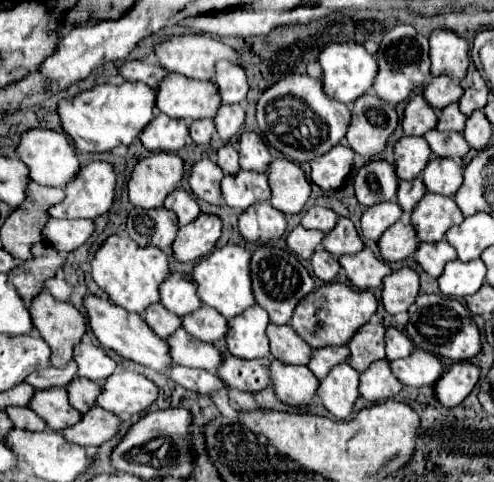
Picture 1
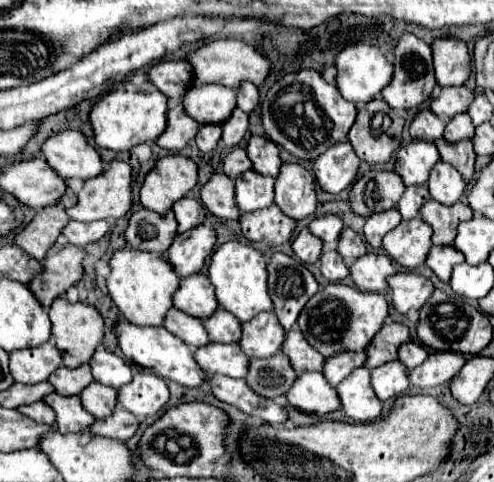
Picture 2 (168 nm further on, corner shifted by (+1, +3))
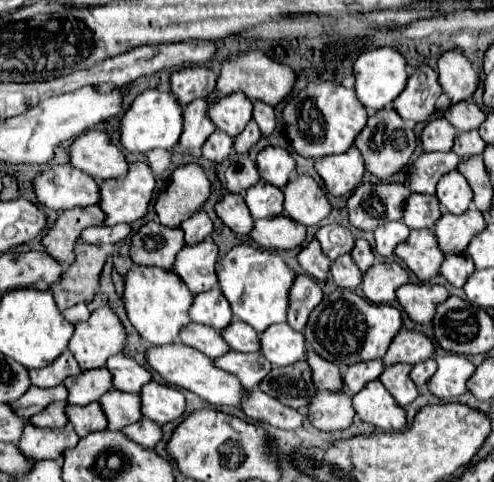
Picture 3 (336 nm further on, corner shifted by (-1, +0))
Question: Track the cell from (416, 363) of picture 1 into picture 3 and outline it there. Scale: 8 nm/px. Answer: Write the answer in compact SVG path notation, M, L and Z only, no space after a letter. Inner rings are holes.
M439 354L435 360L439 368L433 380L429 380L429 392L443 402L467 392L467 380L473 376L475 364L457 354Z

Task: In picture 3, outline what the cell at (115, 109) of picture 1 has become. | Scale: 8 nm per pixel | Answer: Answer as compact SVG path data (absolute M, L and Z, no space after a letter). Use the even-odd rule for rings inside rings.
M145 90L135 98L131 108L121 118L121 142L129 152L149 152L155 148L173 150L179 144L183 132L183 108L179 100L169 92Z

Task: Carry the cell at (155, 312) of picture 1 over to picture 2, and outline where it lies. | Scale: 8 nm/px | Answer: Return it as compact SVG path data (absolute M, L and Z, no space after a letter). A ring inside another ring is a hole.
M171 307L163 319L163 327L167 331L171 331L175 337L179 337L181 341L185 341L187 345L191 345L193 349L203 347L209 343L209 337L203 329L203 323L197 317L191 317L175 307Z

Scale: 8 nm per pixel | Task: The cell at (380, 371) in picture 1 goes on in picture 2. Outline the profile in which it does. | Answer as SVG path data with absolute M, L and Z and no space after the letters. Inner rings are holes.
M389 361L381 367L375 367L371 371L371 385L381 401L403 395L409 387L405 365L401 361Z

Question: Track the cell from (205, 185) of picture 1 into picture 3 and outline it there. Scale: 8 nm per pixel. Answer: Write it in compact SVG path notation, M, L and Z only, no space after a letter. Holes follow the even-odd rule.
M227 194L221 202L217 202L215 212L233 232L237 232L241 236L247 236L253 230L255 220L249 214L249 208L247 208L243 196Z

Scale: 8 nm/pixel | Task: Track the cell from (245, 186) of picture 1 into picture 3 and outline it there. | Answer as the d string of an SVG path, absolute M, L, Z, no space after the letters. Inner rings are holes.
M261 180L249 192L245 192L245 202L255 220L259 218L275 218L283 214L283 192L277 186Z

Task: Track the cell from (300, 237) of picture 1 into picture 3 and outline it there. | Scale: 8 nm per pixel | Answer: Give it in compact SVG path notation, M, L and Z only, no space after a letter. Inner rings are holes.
M317 240L309 242L297 256L301 268L305 270L305 274L309 274L315 280L327 280L329 278L329 270L331 270L331 260L323 254L321 246Z

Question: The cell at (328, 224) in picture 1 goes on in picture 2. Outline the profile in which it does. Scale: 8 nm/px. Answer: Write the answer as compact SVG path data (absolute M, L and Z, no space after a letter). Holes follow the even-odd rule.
M321 215L321 217L315 217L311 223L309 223L309 231L317 237L321 237L323 241L331 243L331 241L337 241L339 239L339 233L343 229L343 223L337 215Z

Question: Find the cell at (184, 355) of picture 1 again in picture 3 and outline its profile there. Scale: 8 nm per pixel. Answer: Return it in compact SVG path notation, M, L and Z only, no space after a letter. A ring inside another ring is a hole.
M227 352L221 356L221 360L215 360L215 364L231 374L235 374L241 384L245 384L247 390L259 386L259 382L271 372L271 362L255 352L255 354L241 354L241 352Z

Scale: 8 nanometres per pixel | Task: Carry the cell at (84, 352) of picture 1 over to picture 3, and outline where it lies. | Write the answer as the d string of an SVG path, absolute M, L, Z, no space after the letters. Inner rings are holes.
M117 354L107 360L107 370L113 374L113 388L121 392L139 394L141 388L153 380L151 370L137 364L133 358Z

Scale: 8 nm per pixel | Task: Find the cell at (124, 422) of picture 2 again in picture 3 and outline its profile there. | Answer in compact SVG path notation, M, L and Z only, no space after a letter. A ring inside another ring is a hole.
M141 418L139 424L131 424L129 428L123 428L123 432L131 438L131 440L137 440L137 444L153 450L161 438L163 438L163 430L159 424L155 424L153 420L149 418Z

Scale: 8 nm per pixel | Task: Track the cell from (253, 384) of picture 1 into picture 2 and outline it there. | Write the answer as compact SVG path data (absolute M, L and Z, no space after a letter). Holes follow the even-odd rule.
M279 351L267 359L251 359L245 381L255 393L269 399L279 399L287 393L295 377L297 375L291 369L287 357L283 357L283 353Z

